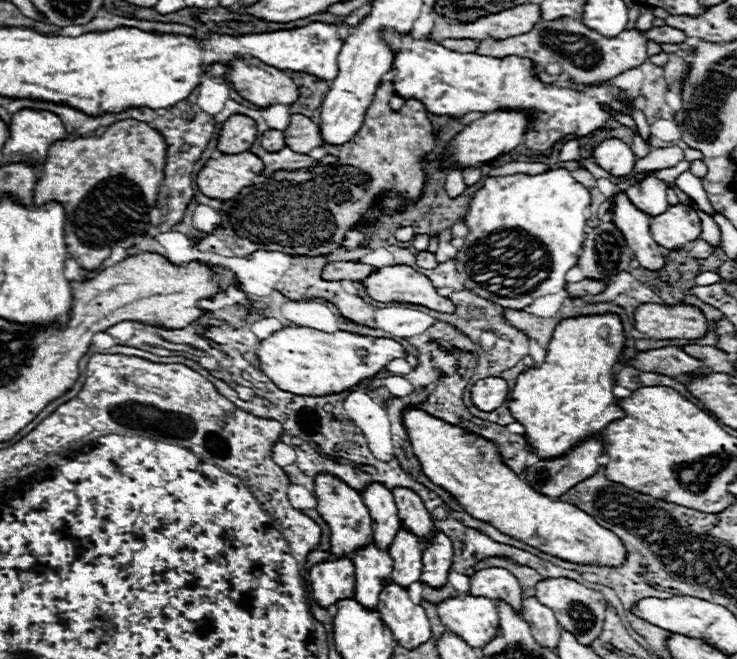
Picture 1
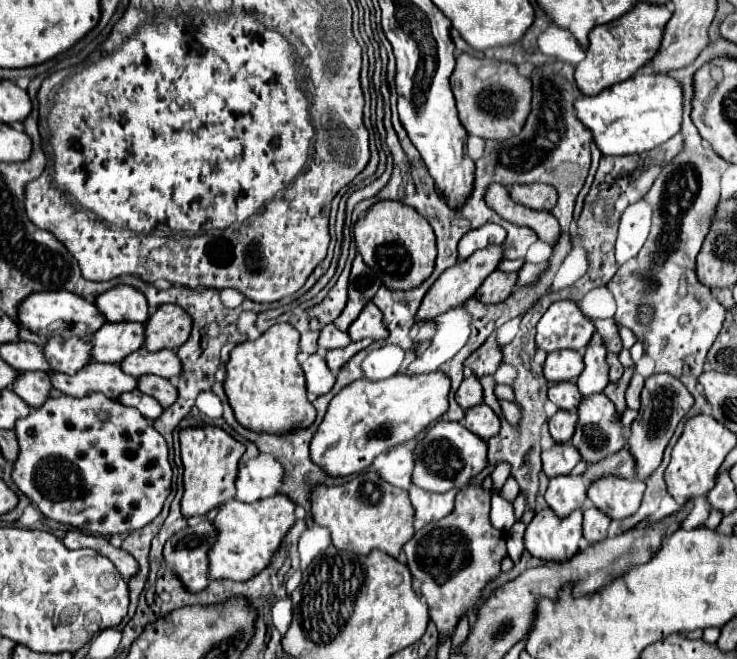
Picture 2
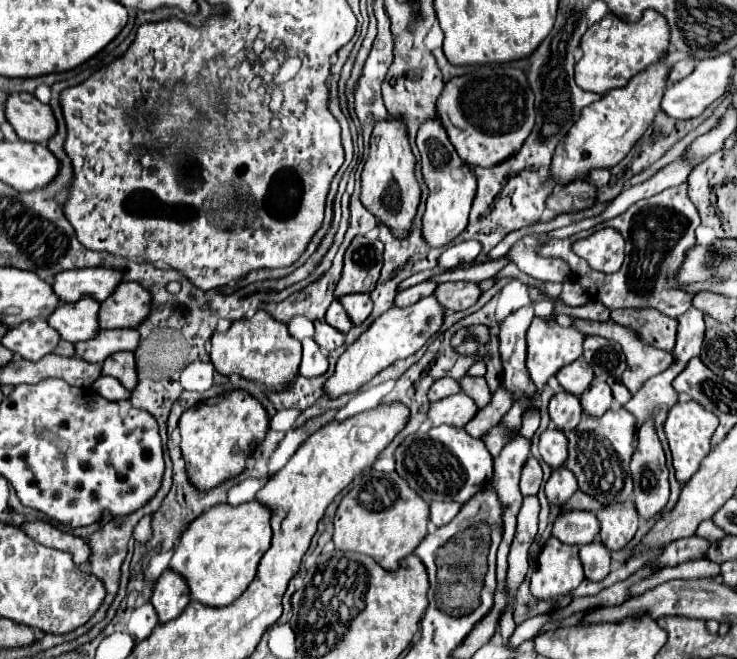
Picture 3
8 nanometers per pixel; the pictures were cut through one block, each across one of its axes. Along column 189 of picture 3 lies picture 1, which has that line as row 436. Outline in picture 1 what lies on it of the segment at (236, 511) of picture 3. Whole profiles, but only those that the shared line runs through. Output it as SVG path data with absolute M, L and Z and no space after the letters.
M594 314L594 316L574 316L560 320L552 340L548 344L548 354L544 358L544 364L524 370L516 386L510 392L508 408L516 422L520 422L526 428L526 440L532 448L538 450L540 458L552 458L562 456L568 452L576 442L584 440L590 434L602 432L610 422L624 416L624 410L618 406L618 398L612 394L612 388L616 384L612 368L620 362L620 356L624 352L624 326L618 314Z

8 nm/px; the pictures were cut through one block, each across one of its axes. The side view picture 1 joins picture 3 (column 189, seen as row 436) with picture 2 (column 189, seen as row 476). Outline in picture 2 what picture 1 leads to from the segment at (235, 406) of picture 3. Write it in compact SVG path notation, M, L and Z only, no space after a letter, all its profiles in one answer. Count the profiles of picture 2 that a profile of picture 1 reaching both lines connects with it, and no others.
M216 426L186 428L180 430L180 456L184 466L184 496L180 500L180 510L184 518L206 516L212 508L218 508L234 498L234 482L238 474L238 462L244 454L244 444L236 442L230 434Z

